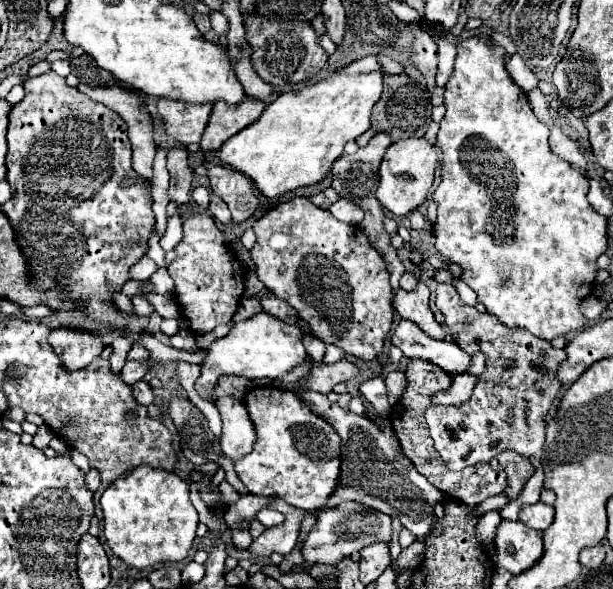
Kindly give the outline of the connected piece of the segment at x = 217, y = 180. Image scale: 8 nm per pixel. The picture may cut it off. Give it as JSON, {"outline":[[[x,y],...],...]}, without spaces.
{"outline":[[[208,164],[208,172],[210,186],[228,204],[232,220],[234,222],[248,220],[258,208],[254,184],[250,184],[250,180],[246,180],[246,176],[242,176],[240,172],[234,172],[232,168],[226,166]]]}

